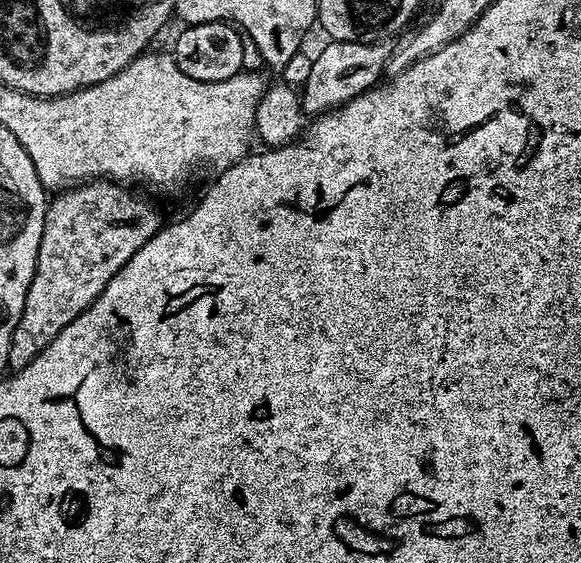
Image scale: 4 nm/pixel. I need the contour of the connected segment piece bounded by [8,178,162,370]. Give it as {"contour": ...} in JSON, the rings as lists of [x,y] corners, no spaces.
{"contour":[[[97,178],[87,182],[81,182],[51,197],[48,209],[44,215],[42,242],[38,246],[38,258],[34,266],[34,278],[30,282],[30,290],[26,290],[26,306],[22,306],[22,318],[18,318],[18,326],[14,326],[14,334],[10,342],[10,350],[8,351],[9,369],[15,370],[26,366],[30,362],[34,362],[34,358],[38,354],[42,354],[42,350],[46,350],[46,346],[50,346],[50,342],[54,342],[54,338],[58,338],[58,334],[62,334],[62,330],[66,330],[66,326],[70,326],[70,322],[74,322],[74,318],[78,318],[78,314],[82,314],[82,310],[89,308],[94,302],[94,298],[98,298],[98,294],[102,294],[102,290],[106,290],[106,282],[110,282],[110,278],[114,278],[114,274],[118,274],[118,270],[122,270],[122,266],[126,266],[126,262],[130,262],[130,258],[134,258],[136,251],[138,251],[155,232],[160,231],[162,219],[160,220],[159,210],[156,209],[150,201],[143,200],[140,196],[135,196],[128,188],[131,187],[114,180]]]}

